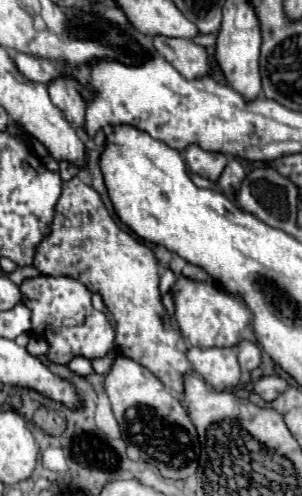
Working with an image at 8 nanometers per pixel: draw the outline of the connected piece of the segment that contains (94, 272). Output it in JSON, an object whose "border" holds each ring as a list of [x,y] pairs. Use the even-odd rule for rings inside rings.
{"border":[[[72,177],[70,181],[62,183],[62,195],[56,203],[50,233],[38,243],[32,267],[36,267],[44,275],[72,277],[72,279],[84,283],[90,291],[98,293],[104,301],[106,309],[112,313],[112,317],[116,321],[116,349],[124,357],[128,357],[128,359],[140,363],[142,367],[146,367],[148,371],[152,371],[164,385],[168,385],[176,393],[182,393],[182,377],[184,377],[184,373],[190,371],[190,363],[186,357],[188,345],[186,345],[184,337],[180,335],[180,331],[166,319],[166,313],[162,307],[162,295],[158,289],[158,281],[160,281],[158,261],[146,243],[138,241],[134,235],[126,233],[124,229],[120,229],[116,225],[116,221],[106,211],[100,195],[90,185],[84,185],[78,177]]]}

